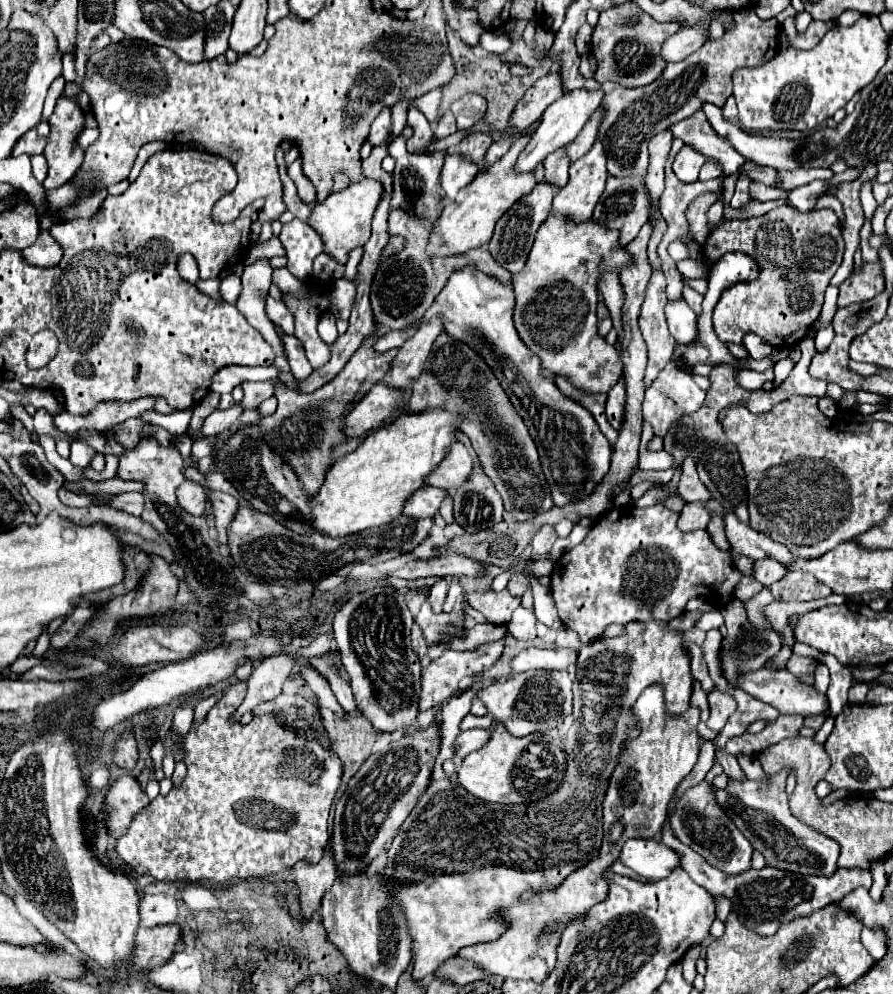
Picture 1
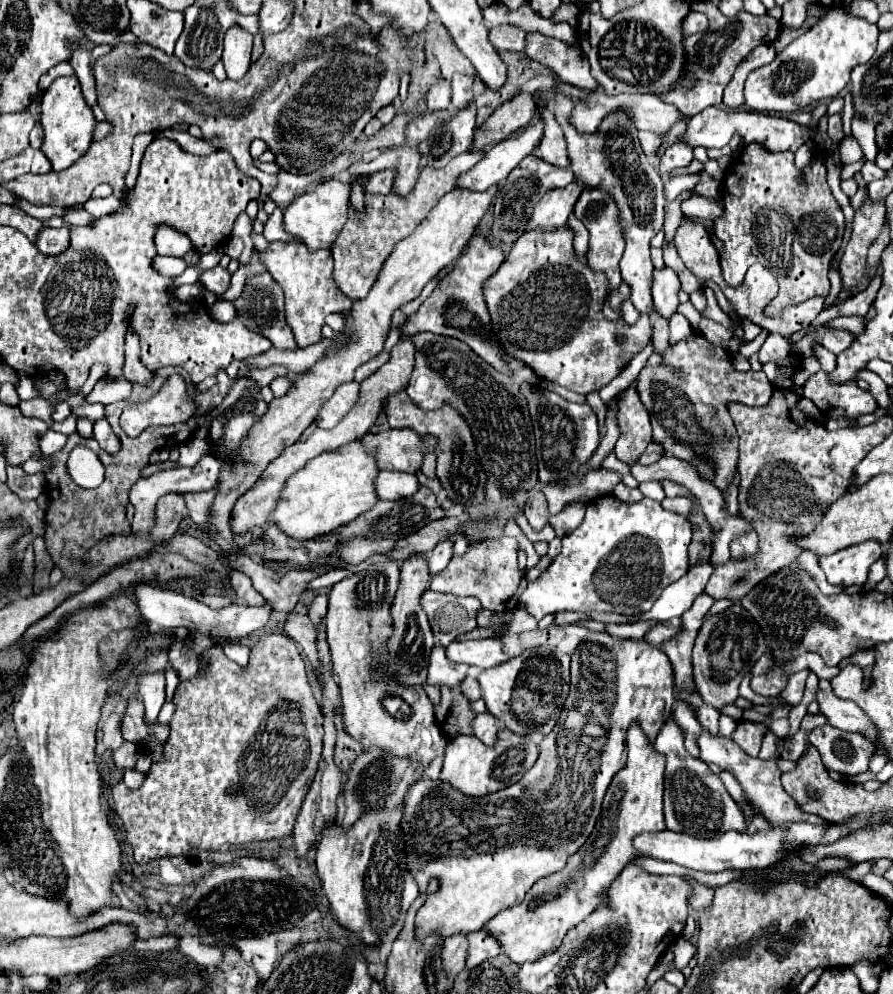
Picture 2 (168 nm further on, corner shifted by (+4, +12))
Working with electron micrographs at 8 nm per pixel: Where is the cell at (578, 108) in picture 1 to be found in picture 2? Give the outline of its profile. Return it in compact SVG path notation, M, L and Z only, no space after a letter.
M538 122L518 132L516 136L496 144L484 154L484 158L474 168L456 178L454 188L482 192L494 184L500 184L520 164L520 160L524 160L532 152L532 148L540 142L542 134L544 126L542 122Z

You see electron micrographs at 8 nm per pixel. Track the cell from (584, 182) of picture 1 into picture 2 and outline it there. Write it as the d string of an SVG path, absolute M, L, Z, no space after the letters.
M568 184L566 188L556 188L544 194L544 198L534 206L534 212L528 220L526 230L550 232L566 224L568 214L574 210L574 204L582 192L580 184Z

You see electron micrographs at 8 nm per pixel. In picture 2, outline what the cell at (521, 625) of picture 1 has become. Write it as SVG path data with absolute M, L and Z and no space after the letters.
M600 496L588 502L586 516L582 524L562 536L562 552L548 566L548 570L534 582L526 586L520 596L520 602L526 604L528 614L536 620L546 614L556 614L562 610L580 610L580 612L614 612L614 614L644 614L652 608L660 592L682 578L688 572L688 544L692 538L690 522L660 506L660 502L644 498L636 504L624 504L616 496Z

